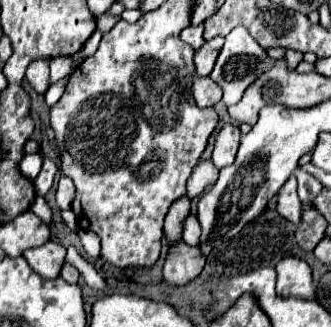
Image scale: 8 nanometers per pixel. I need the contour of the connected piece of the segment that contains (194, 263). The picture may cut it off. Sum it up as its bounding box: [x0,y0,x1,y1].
[163,241,205,287]

